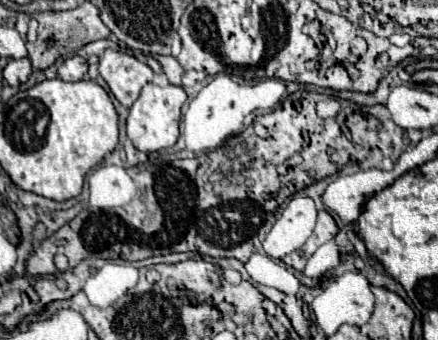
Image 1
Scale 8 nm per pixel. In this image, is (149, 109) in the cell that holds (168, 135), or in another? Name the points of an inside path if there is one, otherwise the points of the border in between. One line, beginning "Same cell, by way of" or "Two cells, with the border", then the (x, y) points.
Same cell, by way of (167, 136)

